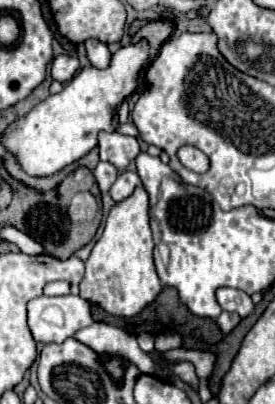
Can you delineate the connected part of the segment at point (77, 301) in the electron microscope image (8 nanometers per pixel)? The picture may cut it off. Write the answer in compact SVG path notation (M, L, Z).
M39 296L29 302L29 328L35 342L61 344L77 330L93 324L89 302L81 296Z

